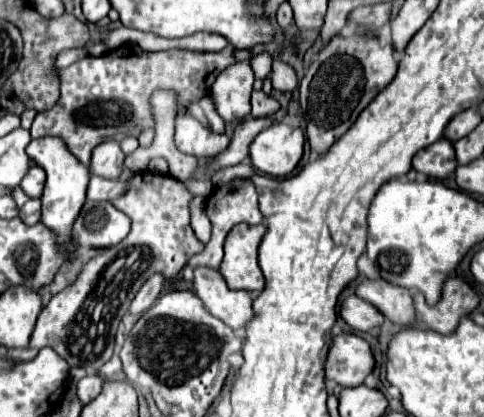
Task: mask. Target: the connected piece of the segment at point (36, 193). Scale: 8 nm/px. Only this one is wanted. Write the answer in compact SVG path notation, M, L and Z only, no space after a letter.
M32 166L30 172L26 174L26 178L20 182L20 188L30 196L30 198L40 198L42 190L44 190L44 182L46 182L46 174L40 166Z

